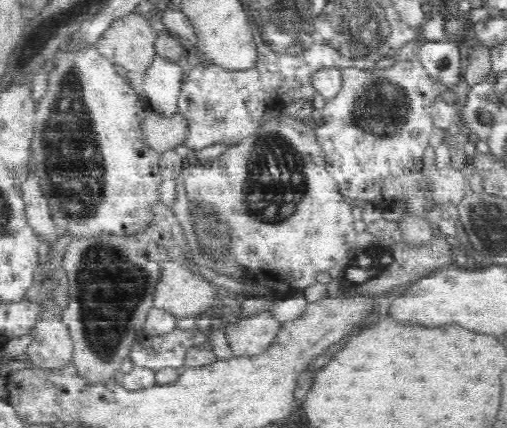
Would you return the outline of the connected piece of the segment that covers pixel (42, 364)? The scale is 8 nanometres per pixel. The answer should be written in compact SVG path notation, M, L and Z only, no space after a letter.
M47 313L41 324L31 334L34 335L34 339L24 350L24 358L31 361L34 368L53 372L65 368L72 362L73 343L67 325L62 321L61 316Z

